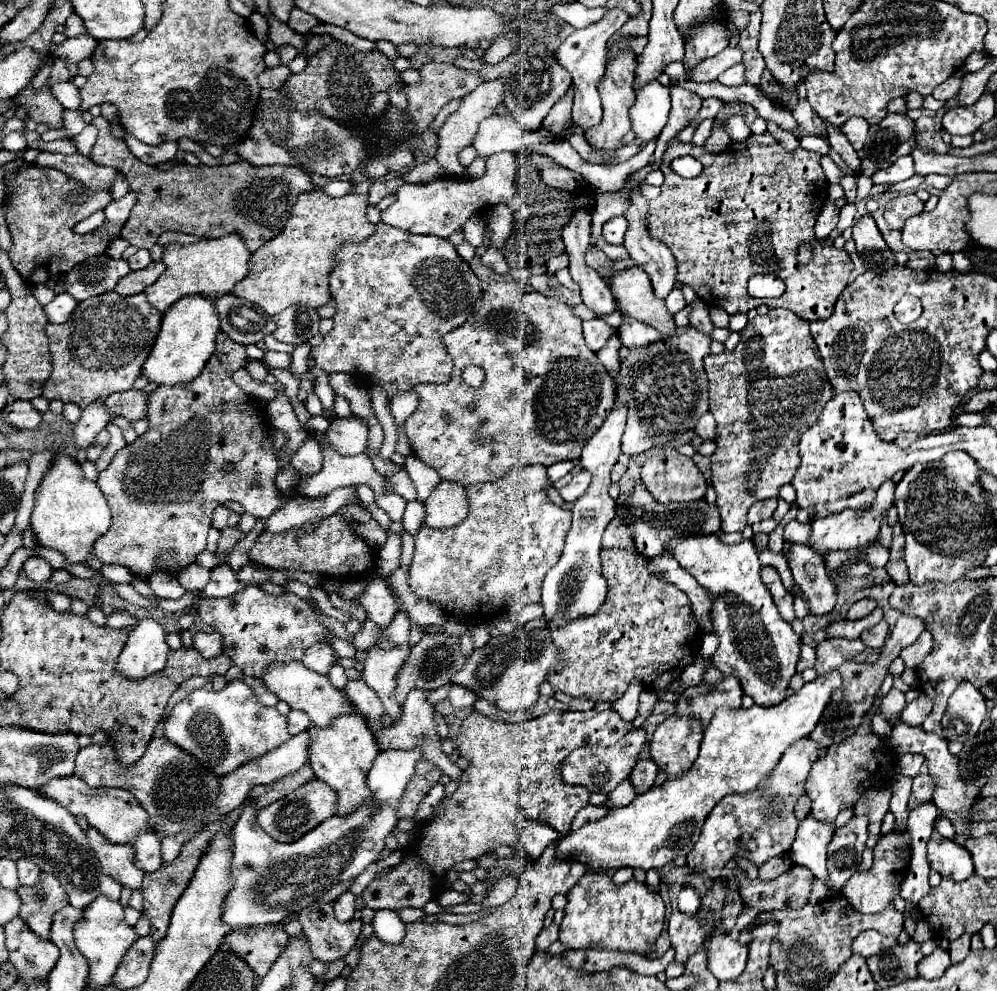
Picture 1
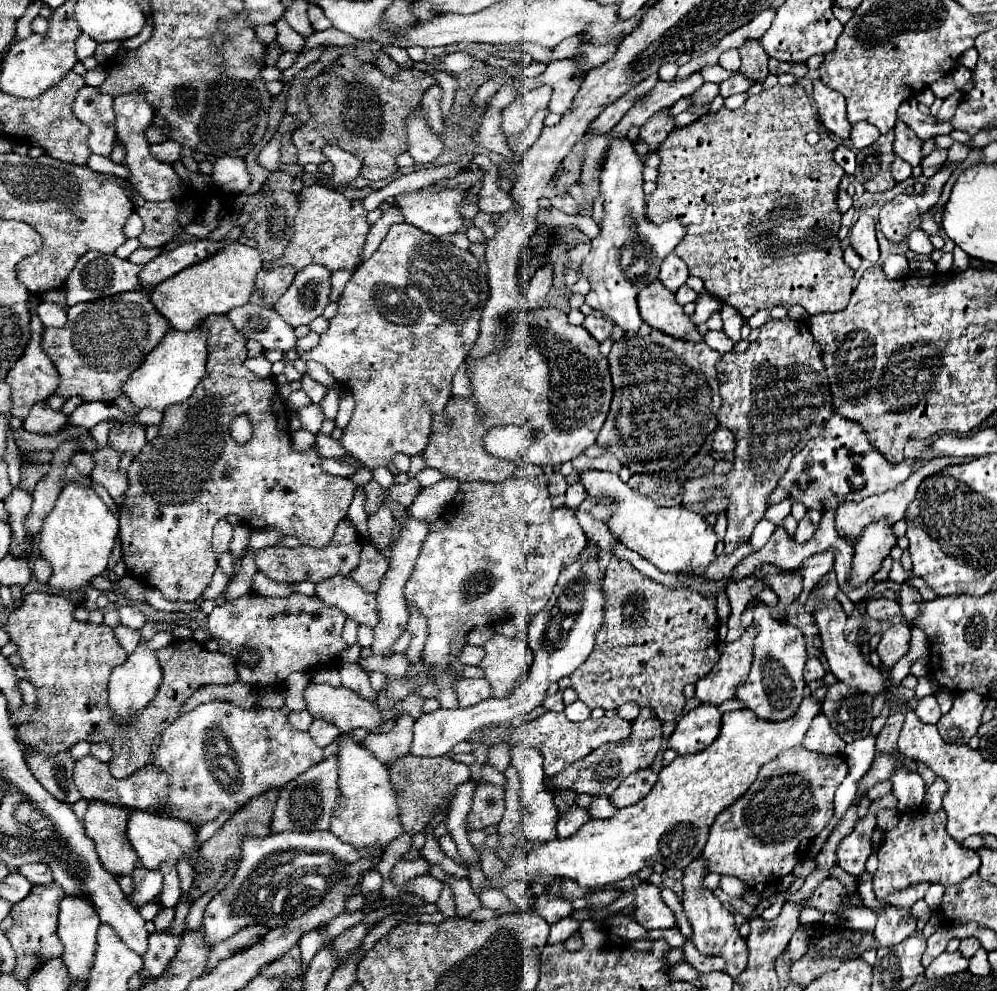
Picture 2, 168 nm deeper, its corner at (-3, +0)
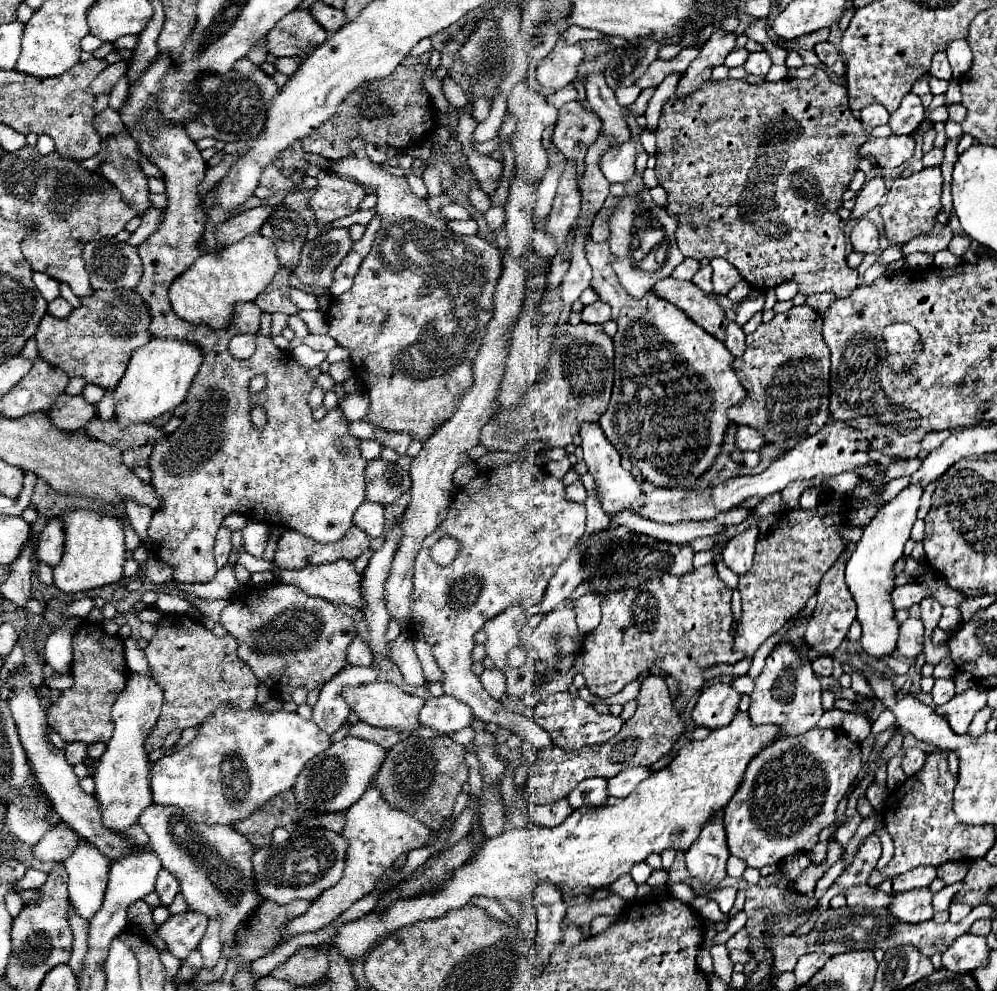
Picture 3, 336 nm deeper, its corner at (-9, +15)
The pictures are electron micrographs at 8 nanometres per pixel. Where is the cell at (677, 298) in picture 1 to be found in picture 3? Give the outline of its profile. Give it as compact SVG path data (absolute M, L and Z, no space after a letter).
M703 266L703 268L699 268L699 272L691 278L691 282L693 284L697 284L703 292L713 292L713 288L711 288L711 266Z

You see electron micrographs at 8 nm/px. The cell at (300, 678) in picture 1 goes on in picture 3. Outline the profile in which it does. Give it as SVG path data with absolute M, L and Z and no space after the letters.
M375 680L375 682L369 682L369 684L361 684L361 686L345 686L341 696L351 706L351 710L359 716L359 720L363 720L371 726L393 728L393 730L399 730L399 732L413 732L415 728L419 728L417 712L423 706L423 698L411 696L395 684Z

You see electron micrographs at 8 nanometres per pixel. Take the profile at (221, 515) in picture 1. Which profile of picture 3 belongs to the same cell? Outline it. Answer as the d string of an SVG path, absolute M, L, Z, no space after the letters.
M221 526L217 532L217 542L215 542L215 560L217 560L217 568L223 568L227 564L231 552L231 530Z

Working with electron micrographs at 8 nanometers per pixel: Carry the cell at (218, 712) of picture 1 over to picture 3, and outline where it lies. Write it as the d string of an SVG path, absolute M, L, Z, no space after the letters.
M223 704L197 728L191 744L153 764L153 802L181 808L197 822L231 826L279 792L293 788L301 768L329 746L329 734L313 720L301 720L297 712L265 712L261 706L237 710Z

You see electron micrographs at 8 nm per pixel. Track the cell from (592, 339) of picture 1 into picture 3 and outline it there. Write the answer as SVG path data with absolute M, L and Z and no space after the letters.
M597 300L595 304L589 304L583 308L581 320L589 322L589 324L605 324L607 320L611 320L611 308L609 308L609 304Z

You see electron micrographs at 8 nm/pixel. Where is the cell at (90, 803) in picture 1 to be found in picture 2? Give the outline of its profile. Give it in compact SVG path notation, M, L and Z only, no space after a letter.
M133 809L129 811L129 821L127 821L127 839L133 845L135 853L139 855L141 863L145 869L159 869L161 863L171 863L173 867L181 861L187 859L195 869L199 869L199 865L203 863L199 857L199 841L197 841L197 831L179 819L165 819L159 815L151 815L147 811L139 811Z

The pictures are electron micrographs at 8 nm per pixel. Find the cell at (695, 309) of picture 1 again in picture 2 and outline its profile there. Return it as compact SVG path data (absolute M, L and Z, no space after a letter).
M709 331L709 333L705 335L705 343L707 343L713 351L717 351L719 355L731 353L731 351L733 351L733 345L735 345L723 331Z

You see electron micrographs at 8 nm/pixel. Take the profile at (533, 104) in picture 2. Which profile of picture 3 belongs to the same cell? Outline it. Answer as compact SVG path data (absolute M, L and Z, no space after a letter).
M557 44L551 54L537 66L537 92L553 92L571 84L577 76L577 66L581 60L581 44Z

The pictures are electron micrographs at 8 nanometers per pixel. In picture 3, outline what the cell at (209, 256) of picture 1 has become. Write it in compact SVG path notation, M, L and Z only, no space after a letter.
M259 232L245 236L243 240L239 240L237 244L231 244L227 248L223 248L221 252L217 252L217 256L213 254L201 254L181 276L177 276L173 280L173 284L169 286L169 300L171 306L175 310L175 314L183 320L195 322L195 324L209 324L211 328L225 328L227 322L231 320L231 312L233 312L233 304L235 302L253 302L265 288L267 284L273 280L273 276L277 274L281 262L275 254L275 244L261 236Z

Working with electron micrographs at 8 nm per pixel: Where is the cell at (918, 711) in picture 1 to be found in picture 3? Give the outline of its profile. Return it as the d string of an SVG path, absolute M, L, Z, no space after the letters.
M939 678L935 680L935 686L931 690L931 698L935 706L943 706L945 702L949 702L955 696L955 684L951 678Z

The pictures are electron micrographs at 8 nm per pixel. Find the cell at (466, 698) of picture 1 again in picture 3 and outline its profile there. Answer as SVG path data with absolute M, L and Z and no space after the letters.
M483 670L483 674L479 676L483 688L487 690L487 694L491 694L495 700L501 700L507 692L507 682L505 682L505 674L501 670Z

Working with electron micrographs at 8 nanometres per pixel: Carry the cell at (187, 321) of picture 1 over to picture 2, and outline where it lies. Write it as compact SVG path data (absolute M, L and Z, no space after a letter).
M203 325L195 327L193 331L169 331L163 341L147 355L147 359L133 371L125 383L123 383L123 395L133 405L133 417L139 415L141 409L149 407L159 413L163 413L169 405L183 403L199 381L205 375L205 363L207 363L207 331Z

